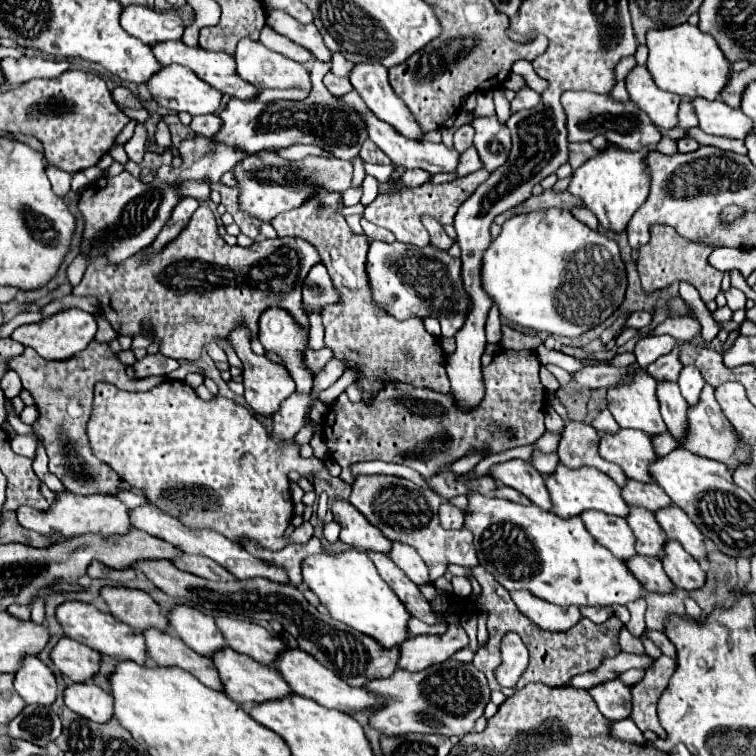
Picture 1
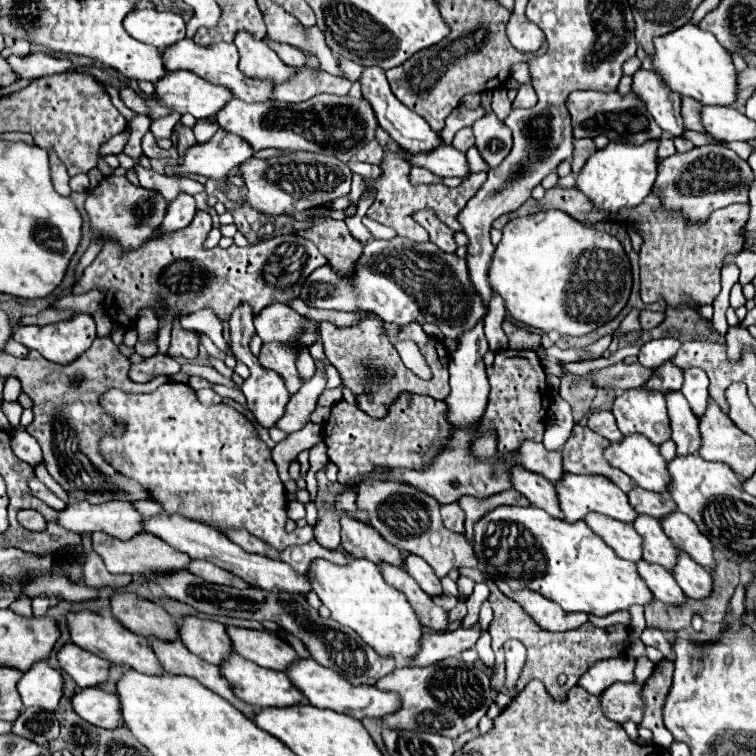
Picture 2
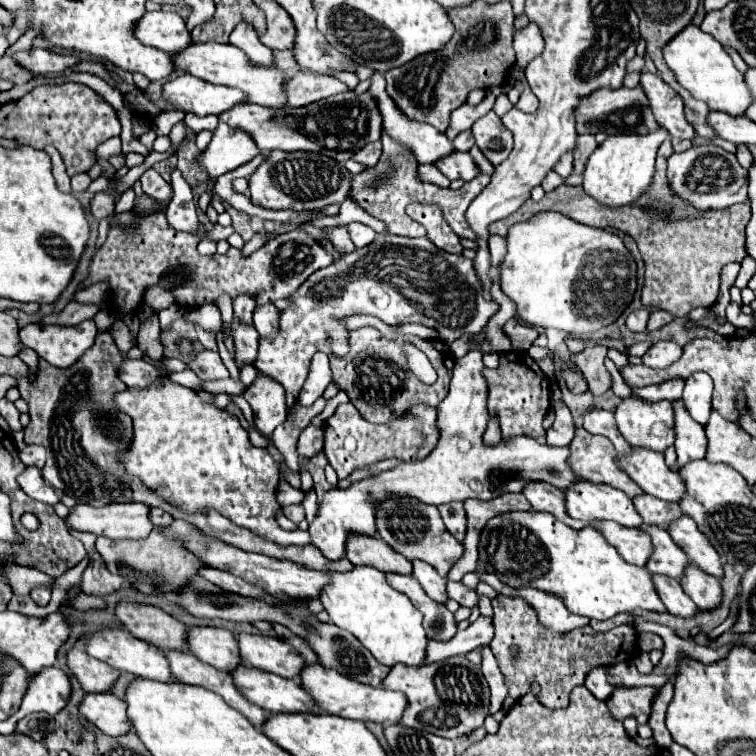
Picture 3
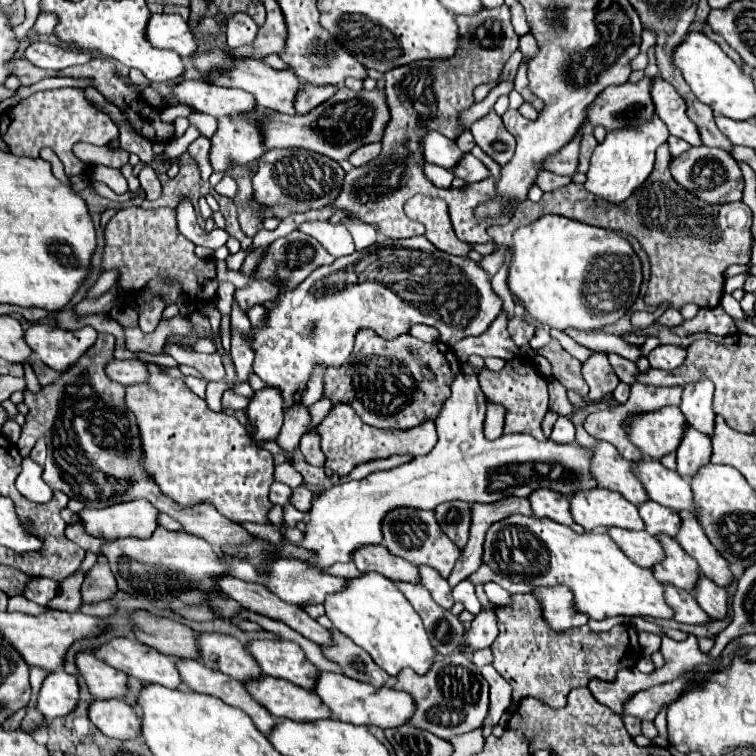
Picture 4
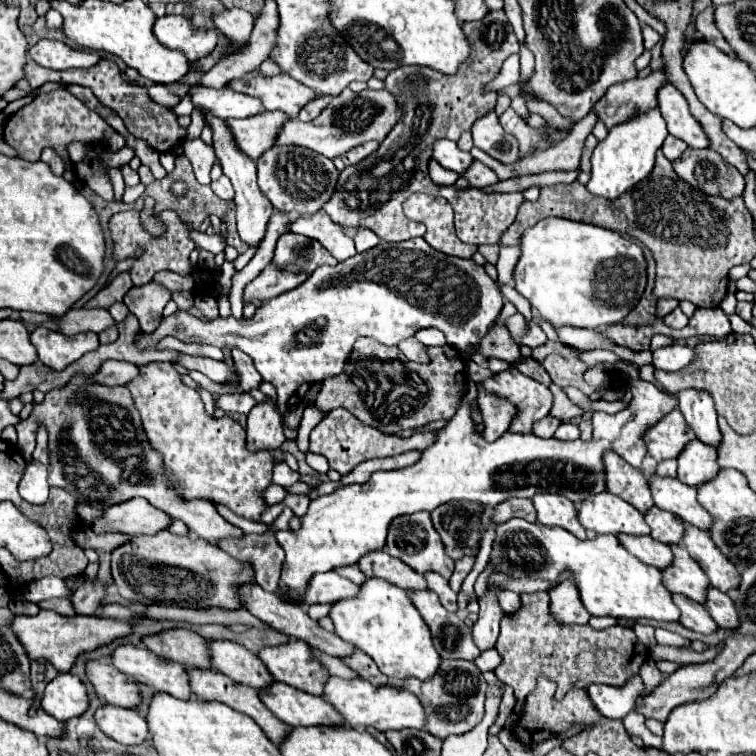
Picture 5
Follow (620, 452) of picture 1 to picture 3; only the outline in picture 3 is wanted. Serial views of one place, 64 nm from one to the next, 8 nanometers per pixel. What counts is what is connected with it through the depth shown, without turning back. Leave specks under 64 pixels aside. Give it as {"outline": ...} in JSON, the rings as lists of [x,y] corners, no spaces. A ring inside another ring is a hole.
{"outline":[[[632,448],[632,454],[620,456],[620,466],[624,472],[650,496],[680,502],[686,494],[684,480],[678,472],[670,470],[664,456],[658,452],[648,452],[646,448]]]}

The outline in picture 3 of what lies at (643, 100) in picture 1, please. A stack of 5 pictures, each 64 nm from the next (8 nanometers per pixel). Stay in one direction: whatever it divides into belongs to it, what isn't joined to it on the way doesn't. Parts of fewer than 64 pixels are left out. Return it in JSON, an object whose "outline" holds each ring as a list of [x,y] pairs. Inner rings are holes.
{"outline":[[[642,72],[640,86],[644,88],[650,100],[650,106],[658,124],[664,126],[674,138],[694,140],[696,132],[684,116],[684,104],[680,96],[660,76],[650,72]]]}

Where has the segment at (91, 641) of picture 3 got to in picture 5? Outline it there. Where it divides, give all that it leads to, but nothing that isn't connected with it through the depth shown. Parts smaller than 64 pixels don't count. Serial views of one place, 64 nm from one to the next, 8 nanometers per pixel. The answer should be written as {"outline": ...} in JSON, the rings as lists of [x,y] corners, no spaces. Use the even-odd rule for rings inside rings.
{"outline":[[[122,644],[116,648],[112,664],[120,672],[136,678],[138,682],[152,686],[156,692],[166,692],[180,700],[192,698],[190,678],[184,666],[164,660],[154,652],[150,652],[148,648]]]}

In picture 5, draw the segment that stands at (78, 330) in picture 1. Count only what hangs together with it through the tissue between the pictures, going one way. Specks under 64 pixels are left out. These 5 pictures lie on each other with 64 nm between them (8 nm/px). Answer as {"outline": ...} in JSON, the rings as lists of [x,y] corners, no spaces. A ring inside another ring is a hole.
{"outline":[[[36,328],[30,338],[38,350],[40,360],[56,372],[64,370],[68,364],[76,362],[86,352],[92,352],[98,348],[98,336],[94,332],[64,336],[48,328]]]}

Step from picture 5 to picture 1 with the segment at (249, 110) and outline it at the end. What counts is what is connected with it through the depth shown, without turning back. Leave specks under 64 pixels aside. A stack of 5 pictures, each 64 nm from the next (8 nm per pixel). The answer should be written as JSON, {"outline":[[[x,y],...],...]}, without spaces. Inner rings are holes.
{"outline":[[[164,66],[152,80],[148,80],[148,88],[154,100],[174,112],[190,112],[198,114],[214,114],[220,108],[222,92],[200,80],[190,68],[184,66]]]}

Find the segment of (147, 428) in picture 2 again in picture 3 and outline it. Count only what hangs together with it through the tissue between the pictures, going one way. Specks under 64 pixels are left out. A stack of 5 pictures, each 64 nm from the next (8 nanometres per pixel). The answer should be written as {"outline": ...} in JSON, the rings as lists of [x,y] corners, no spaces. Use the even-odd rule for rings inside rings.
{"outline":[[[158,378],[142,390],[126,388],[124,392],[116,394],[116,404],[134,420],[134,440],[130,450],[124,454],[122,464],[130,474],[138,476],[166,502],[186,512],[214,508],[234,524],[244,526],[256,532],[258,536],[264,536],[282,546],[304,546],[310,543],[308,530],[296,528],[293,531],[285,531],[276,524],[274,512],[280,510],[280,504],[276,502],[278,466],[268,454],[268,450],[254,448],[250,444],[248,432],[242,428],[240,420],[234,414],[202,402],[194,390],[184,388],[168,378]]]}

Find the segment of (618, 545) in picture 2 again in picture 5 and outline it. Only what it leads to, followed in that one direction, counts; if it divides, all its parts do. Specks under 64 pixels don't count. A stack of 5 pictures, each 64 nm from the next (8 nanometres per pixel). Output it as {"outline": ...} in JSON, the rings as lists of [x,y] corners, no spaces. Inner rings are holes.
{"outline":[[[620,536],[618,540],[624,544],[624,548],[628,548],[628,552],[632,552],[644,564],[664,570],[674,562],[674,554],[670,546],[652,540],[652,536]]]}

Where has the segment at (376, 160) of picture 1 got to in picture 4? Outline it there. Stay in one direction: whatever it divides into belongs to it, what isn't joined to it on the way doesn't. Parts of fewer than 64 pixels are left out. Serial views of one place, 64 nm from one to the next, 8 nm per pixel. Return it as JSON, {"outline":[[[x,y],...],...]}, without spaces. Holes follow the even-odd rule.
{"outline":[[[378,142],[376,144],[364,144],[348,156],[348,162],[352,166],[362,166],[362,164],[368,164],[368,160],[374,160],[378,154],[380,154],[380,144]]]}

